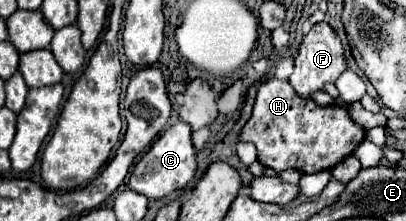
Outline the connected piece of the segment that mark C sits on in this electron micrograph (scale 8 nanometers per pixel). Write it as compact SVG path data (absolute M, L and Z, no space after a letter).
M176 122L136 162L128 186L134 192L144 194L146 198L164 198L170 192L184 188L194 178L194 172L196 172L196 152L192 148L190 126L186 122Z

